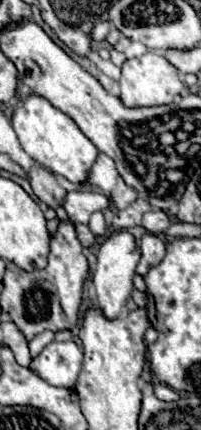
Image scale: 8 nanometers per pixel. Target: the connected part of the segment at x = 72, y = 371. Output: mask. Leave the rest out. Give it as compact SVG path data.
M51 341L37 357L31 359L29 369L51 385L73 389L81 365L83 365L83 351L75 341L65 343Z

